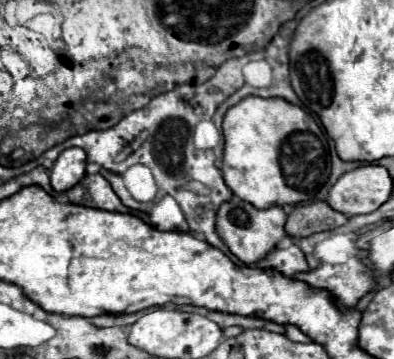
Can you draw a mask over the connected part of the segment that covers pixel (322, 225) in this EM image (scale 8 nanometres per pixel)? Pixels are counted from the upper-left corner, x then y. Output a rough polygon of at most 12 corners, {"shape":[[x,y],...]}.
{"shape":[[325,201],[295,205],[285,231],[307,237],[345,225],[347,217]]}

